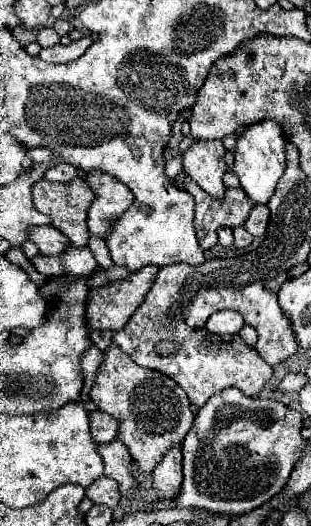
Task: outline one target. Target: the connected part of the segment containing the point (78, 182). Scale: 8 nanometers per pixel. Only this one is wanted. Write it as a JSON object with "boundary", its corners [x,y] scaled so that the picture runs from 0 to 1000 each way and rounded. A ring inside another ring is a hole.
{"boundary":[[[260,337],[235,340],[235,348],[164,348],[151,340],[132,340],[106,352],[106,378],[113,378],[113,394],[164,413],[164,428],[177,435],[190,435],[203,447],[222,451],[222,458],[235,458],[241,466],[280,466],[286,458],[286,439],[280,439],[280,397],[293,394],[299,382],[299,363],[286,359],[280,344],[267,344]]]}

